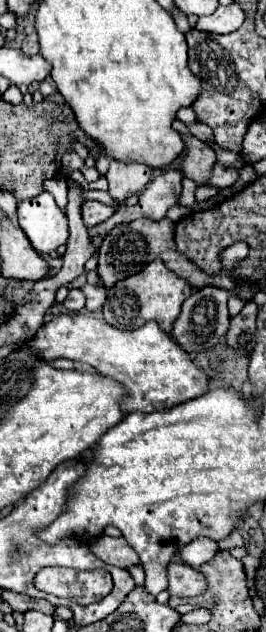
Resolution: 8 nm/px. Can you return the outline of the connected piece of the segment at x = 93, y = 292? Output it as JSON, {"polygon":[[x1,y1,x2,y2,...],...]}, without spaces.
{"polygon":[[85,284,81,288,87,296,87,310,93,312,93,310,99,310,103,306,103,302,107,300,107,288,105,286,91,286,91,284]]}

